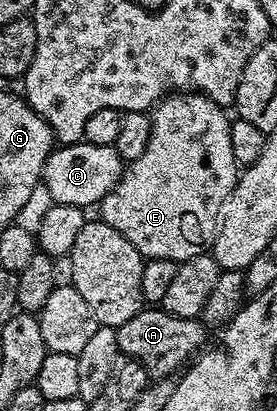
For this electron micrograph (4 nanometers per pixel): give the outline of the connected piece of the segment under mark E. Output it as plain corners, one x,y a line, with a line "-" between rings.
194,92
168,93
162,100
156,102
150,111
151,135
145,152
141,152
141,156
137,156
137,160
133,160
124,169
122,176
119,177
118,184
104,196
103,201
98,203
97,206
97,211
99,210
98,217
102,222
109,224
109,228
117,228
117,232
121,232
121,236
125,236
125,240
129,240
129,244
133,244
133,248
137,248
137,252
142,254
144,259
160,258
161,260
173,260
180,263
188,262
193,256
210,251
217,232
221,204
225,202
229,192
233,192
235,181
239,179
241,173
241,167
233,156
233,143
229,141
232,119
227,118
227,114
228,111
224,107
218,106
217,103
209,100
205,95

